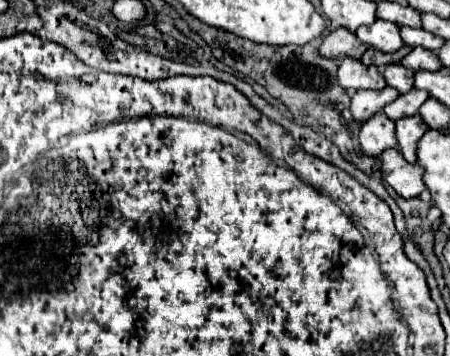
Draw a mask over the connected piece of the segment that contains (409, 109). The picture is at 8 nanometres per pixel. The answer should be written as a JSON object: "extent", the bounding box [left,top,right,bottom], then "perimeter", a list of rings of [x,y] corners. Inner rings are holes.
{"extent":[383,88,429,120],"perimeter":[[[413,88],[409,94],[401,94],[395,102],[387,104],[387,106],[383,108],[383,112],[385,112],[385,116],[387,116],[389,120],[399,120],[399,118],[403,118],[403,116],[413,116],[413,114],[417,114],[419,106],[421,106],[427,98],[429,98],[429,92],[425,92],[425,90],[415,90],[415,88]]]}

